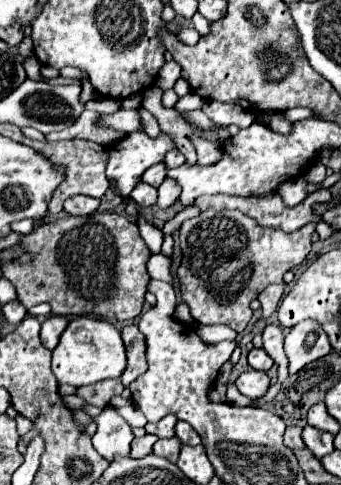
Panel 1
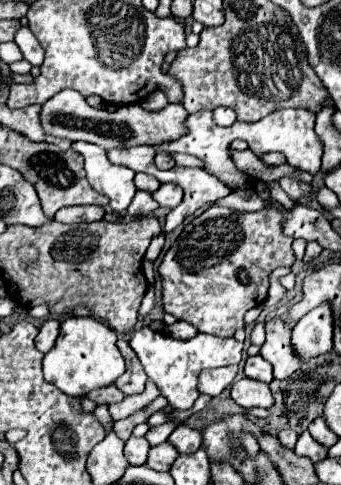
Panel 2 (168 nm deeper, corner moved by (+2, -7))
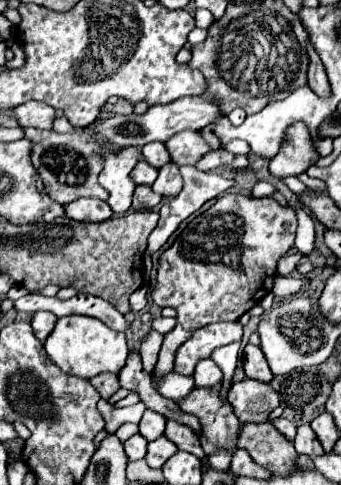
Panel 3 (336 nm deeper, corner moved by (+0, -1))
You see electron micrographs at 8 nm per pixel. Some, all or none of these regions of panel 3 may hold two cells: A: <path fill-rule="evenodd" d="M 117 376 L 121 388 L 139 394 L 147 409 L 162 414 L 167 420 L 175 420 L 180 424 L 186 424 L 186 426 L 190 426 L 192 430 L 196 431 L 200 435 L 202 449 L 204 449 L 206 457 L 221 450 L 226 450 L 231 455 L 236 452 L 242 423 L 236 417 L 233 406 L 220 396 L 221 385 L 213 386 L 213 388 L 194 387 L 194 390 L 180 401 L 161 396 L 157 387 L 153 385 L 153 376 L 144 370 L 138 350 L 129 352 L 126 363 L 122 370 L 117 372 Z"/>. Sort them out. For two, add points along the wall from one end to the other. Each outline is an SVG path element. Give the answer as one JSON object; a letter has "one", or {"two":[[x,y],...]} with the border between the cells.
{"A":{"two":[[178,401],[177,404],[183,411],[191,413],[199,421],[200,435]]}}

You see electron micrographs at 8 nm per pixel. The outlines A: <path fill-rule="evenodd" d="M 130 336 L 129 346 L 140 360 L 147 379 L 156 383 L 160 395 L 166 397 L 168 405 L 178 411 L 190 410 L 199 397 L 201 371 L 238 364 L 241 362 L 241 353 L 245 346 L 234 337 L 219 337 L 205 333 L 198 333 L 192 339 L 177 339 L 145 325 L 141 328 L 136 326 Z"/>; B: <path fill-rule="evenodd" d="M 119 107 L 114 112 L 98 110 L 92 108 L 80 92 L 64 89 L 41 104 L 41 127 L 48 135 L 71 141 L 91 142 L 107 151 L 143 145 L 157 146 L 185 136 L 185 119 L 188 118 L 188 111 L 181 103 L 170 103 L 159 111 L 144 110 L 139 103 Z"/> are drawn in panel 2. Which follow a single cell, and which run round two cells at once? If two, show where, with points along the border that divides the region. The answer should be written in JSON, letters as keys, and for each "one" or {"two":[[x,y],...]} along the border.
{"A":"one","B":"one"}

